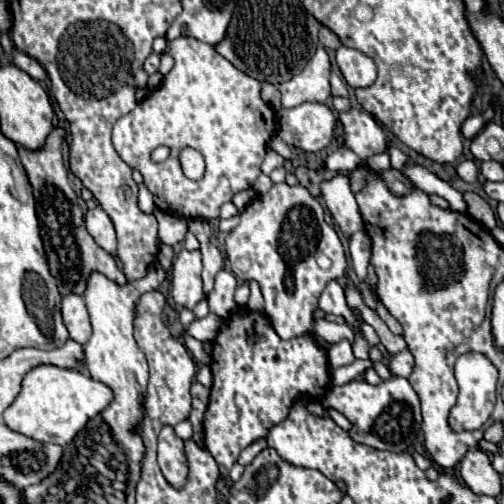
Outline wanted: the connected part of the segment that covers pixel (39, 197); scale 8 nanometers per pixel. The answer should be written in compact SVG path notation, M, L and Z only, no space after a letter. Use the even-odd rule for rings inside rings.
M54 128L42 150L28 152L26 148L18 148L20 162L34 188L36 216L40 220L40 236L44 240L44 252L48 256L48 268L50 268L52 276L56 276L56 284L58 284L62 296L66 296L66 294L82 296L88 286L90 272L100 272L100 274L108 276L110 280L116 280L116 284L124 286L124 284L128 284L128 280L124 280L124 272L120 272L120 268L116 266L116 260L94 242L94 238L88 234L88 230L84 226L84 210L80 208L78 198L68 182L68 172L64 168L62 152L60 152L62 150L60 140L62 140L62 148L64 148L64 144L66 144L64 130Z

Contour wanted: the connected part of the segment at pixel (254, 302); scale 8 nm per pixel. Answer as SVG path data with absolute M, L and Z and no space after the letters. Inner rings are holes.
M250 282L248 308L250 308L252 312L262 312L262 310L264 310L264 298L262 298L262 292L260 292L260 288L258 288L256 282Z

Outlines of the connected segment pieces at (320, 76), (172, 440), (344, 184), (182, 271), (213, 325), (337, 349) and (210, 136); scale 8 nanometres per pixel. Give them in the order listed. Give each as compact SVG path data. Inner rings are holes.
M318 48L306 68L292 80L278 86L282 106L294 108L304 102L326 102L330 98L330 56Z
M164 426L158 434L158 466L164 478L174 488L180 490L188 482L188 460L184 454L184 440L176 436L172 426Z
M336 174L334 178L324 180L320 188L322 188L322 200L326 208L330 210L334 222L340 226L346 238L352 232L358 232L364 228L354 192L350 190L350 178L346 174Z
M182 250L172 264L172 288L170 294L176 304L192 310L198 302L204 300L202 290L202 258L200 252Z
M208 314L206 318L196 318L184 332L182 336L192 336L200 342L206 342L206 340L214 340L216 338L216 332L220 328L220 318L216 314Z
M342 340L338 344L332 344L332 348L328 350L328 372L334 374L336 368L340 366L348 366L352 364L356 358L352 354L352 346L348 340Z
M182 36L168 44L168 54L174 58L174 68L164 76L160 88L150 92L132 112L122 116L114 124L112 144L118 156L130 168L136 168L144 176L144 184L154 194L154 204L162 212L184 216L184 218L212 220L218 218L220 206L224 202L232 200L234 194L252 188L252 184L260 176L260 164L264 162L266 146L276 132L276 114L260 96L262 84L236 70L210 44L204 44L196 38ZM160 144L168 146L172 152L168 160L156 164L150 160L150 152ZM186 146L200 150L206 158L206 170L200 180L190 180L182 174L178 154Z

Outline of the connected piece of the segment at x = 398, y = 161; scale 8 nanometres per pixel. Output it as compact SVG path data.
M392 146L388 152L390 152L390 158L392 158L392 162L394 162L392 168L396 168L396 170L404 170L406 164L408 164L408 156L406 156L404 152L400 152L396 146Z

